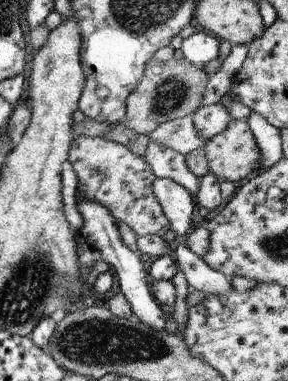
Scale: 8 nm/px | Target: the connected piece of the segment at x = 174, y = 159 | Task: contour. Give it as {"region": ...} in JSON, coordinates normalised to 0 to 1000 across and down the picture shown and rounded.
{"region":[[[521,365],[500,420],[521,433],[542,465],[597,470],[649,491],[674,520],[688,514],[694,467],[649,438],[635,404]]]}

